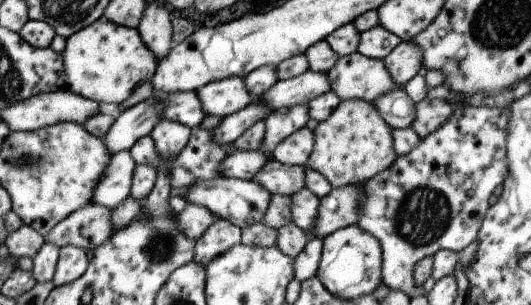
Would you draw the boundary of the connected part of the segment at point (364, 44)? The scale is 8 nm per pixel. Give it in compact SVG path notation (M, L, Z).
M377 24L359 34L356 51L365 57L382 60L399 42L394 33Z

